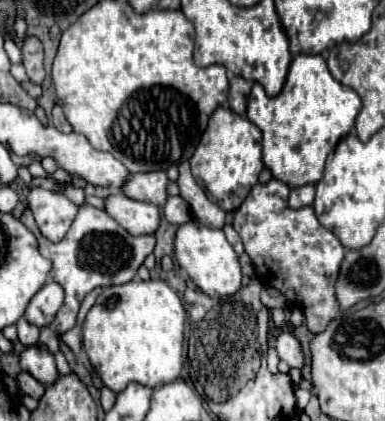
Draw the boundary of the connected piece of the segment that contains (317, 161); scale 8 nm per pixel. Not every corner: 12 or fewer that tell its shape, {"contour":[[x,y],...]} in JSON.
{"contour":[[322,55],[260,83],[246,117],[288,187],[318,183],[362,103]]}

